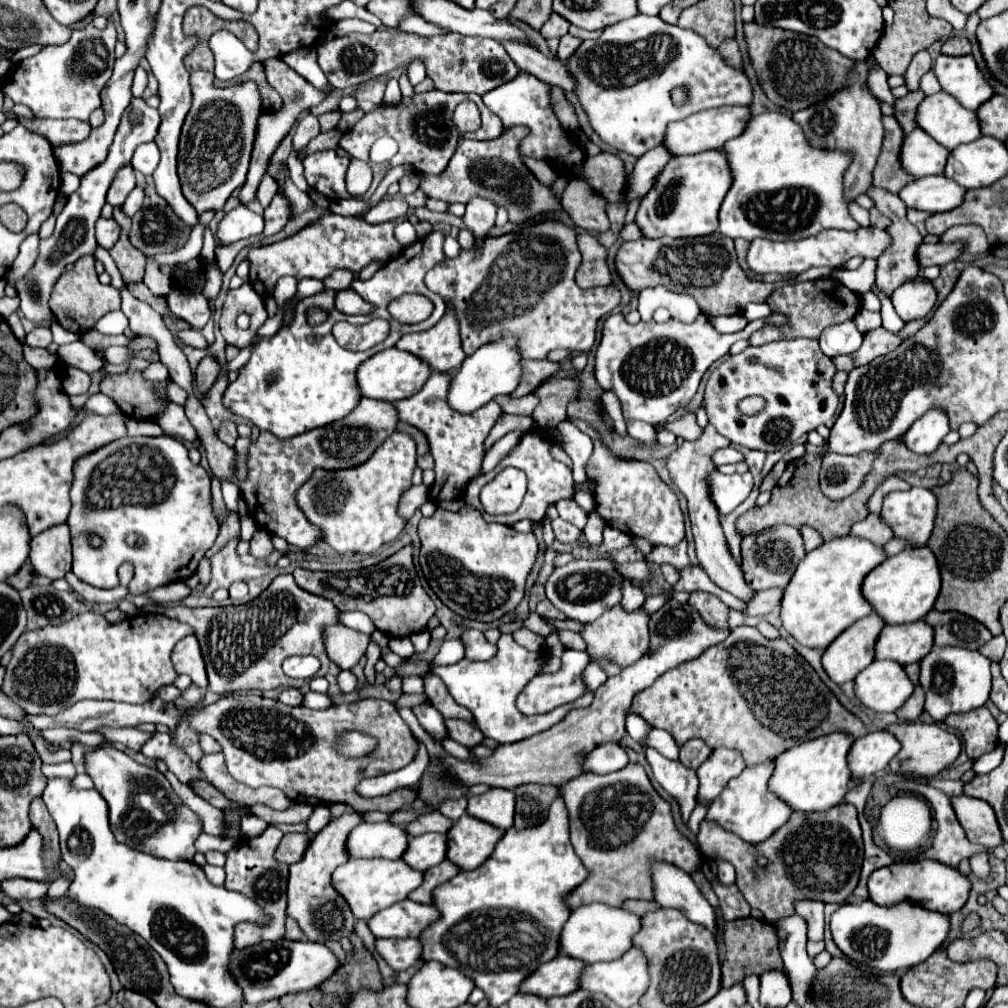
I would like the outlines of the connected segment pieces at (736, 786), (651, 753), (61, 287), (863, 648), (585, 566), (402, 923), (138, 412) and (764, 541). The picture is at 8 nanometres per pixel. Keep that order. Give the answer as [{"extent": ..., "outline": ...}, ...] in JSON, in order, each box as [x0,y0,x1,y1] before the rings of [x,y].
[{"extent":[705,762,793,844],"outline":[[[773,762],[745,768],[739,776],[729,780],[721,796],[709,806],[705,820],[713,820],[715,824],[723,826],[727,832],[737,834],[745,842],[757,844],[767,840],[767,836],[771,836],[777,828],[781,828],[793,812],[791,808],[787,808],[783,800],[779,800],[769,792],[767,780],[771,778],[771,774],[773,774]]]},{"extent":[647,748,699,822],"outline":[[[647,748],[647,762],[653,768],[653,776],[655,780],[665,788],[667,794],[671,794],[681,810],[681,818],[683,822],[689,820],[697,800],[697,788],[699,788],[699,780],[695,770],[685,768],[679,760],[669,760],[663,754],[659,754],[655,748]]]},{"extent":[51,256,121,332],"outline":[[[81,256],[75,264],[73,264],[73,270],[71,274],[63,274],[57,282],[55,282],[55,288],[53,288],[53,294],[51,294],[51,312],[55,314],[57,322],[71,330],[71,332],[87,332],[93,328],[93,324],[107,312],[111,310],[117,310],[119,304],[121,304],[121,298],[119,298],[119,292],[113,288],[113,286],[103,286],[99,280],[97,280],[97,272],[93,268],[95,264],[95,258],[93,256]]]},{"extent":[821,612,883,684],"outline":[[[873,612],[853,624],[821,656],[823,668],[835,684],[851,682],[873,662],[873,644],[883,628],[883,620]]]},{"extent":[545,558,625,622],"outline":[[[607,558],[597,560],[573,560],[561,568],[555,568],[545,584],[547,598],[559,608],[567,618],[579,622],[595,622],[611,606],[619,604],[623,598],[625,576],[617,570],[617,564]]]},{"extent":[367,900,439,938],"outline":[[[401,900],[371,916],[367,926],[375,938],[417,938],[437,918],[439,912],[435,906]]]},{"extent":[101,374,167,420],"outline":[[[117,374],[101,380],[101,392],[117,402],[117,406],[135,420],[151,420],[159,412],[159,392],[165,394],[167,382],[147,382],[141,374]]]},{"extent":[741,526,805,590],"outline":[[[775,526],[767,528],[763,532],[747,534],[741,544],[743,554],[743,576],[749,588],[753,590],[767,590],[767,588],[785,588],[799,564],[799,560],[805,556],[805,544],[801,538],[801,532],[791,526]]]}]

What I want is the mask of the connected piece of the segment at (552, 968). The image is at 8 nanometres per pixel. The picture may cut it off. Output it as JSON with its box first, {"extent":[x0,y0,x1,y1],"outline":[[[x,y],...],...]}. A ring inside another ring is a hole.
{"extent":[519,954,583,998],"outline":[[[559,954],[555,956],[555,960],[541,964],[531,976],[527,976],[527,980],[523,980],[523,984],[519,986],[519,994],[531,994],[537,998],[571,994],[577,990],[583,968],[583,962]]]}

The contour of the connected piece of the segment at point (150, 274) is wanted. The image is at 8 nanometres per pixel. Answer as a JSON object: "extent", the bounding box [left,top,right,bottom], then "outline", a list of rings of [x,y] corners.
{"extent":[143,262,175,296],"outline":[[[154,262],[146,264],[143,283],[155,294],[167,296],[175,284],[171,278],[161,272],[161,266]]]}

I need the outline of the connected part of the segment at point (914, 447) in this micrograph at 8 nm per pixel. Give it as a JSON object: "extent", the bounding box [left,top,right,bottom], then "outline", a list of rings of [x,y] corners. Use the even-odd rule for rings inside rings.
{"extent":[903,410,949,454],"outline":[[[929,410],[925,418],[919,418],[903,436],[905,446],[915,454],[931,454],[949,432],[949,420],[939,410]],[[931,416],[931,418],[927,418]]]}

